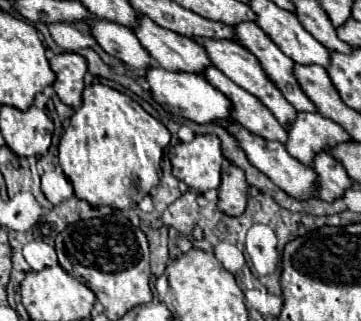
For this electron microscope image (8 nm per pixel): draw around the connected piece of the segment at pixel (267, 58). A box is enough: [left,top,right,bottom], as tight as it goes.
[236,23,316,113]

